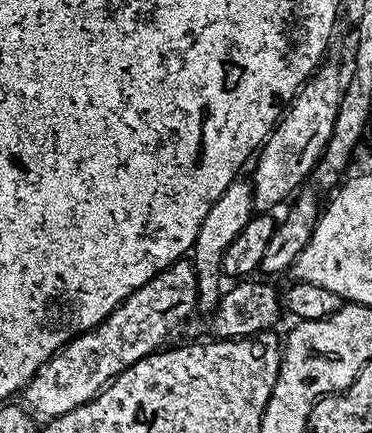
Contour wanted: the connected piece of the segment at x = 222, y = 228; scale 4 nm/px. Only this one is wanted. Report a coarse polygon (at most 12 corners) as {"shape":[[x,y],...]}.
{"shape":[[232,182],[215,200],[191,251],[197,310],[223,293],[227,248],[254,213],[253,187]]}

